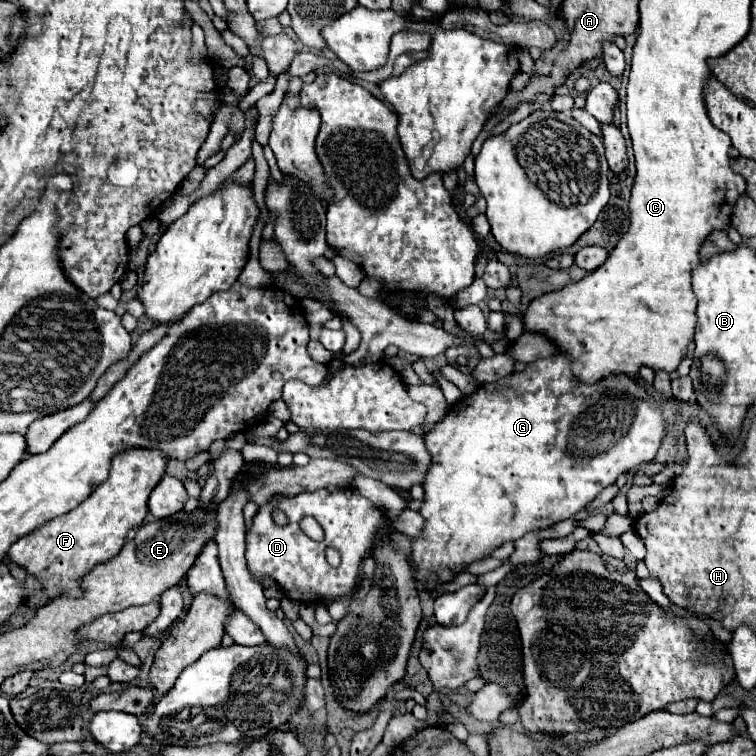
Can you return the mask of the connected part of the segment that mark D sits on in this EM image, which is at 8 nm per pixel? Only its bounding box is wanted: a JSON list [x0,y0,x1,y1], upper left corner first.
[247,488,385,604]

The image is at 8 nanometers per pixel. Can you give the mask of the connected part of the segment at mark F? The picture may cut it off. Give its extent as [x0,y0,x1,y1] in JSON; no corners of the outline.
[9,448,167,598]

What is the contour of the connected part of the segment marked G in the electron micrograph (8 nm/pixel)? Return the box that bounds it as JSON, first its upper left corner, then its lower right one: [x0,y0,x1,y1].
[411,354,665,588]

